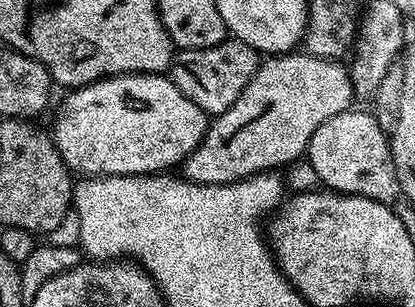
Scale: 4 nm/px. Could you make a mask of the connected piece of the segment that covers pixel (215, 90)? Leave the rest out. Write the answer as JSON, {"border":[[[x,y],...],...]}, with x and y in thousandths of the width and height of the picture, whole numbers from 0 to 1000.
{"border":[[[545,130],[535,143],[516,143],[516,156],[434,163],[414,192],[410,251],[448,326],[467,326],[467,339],[477,339],[494,371],[518,378],[545,365],[545,352],[583,313],[629,199],[627,166],[602,156],[602,143]]]}

